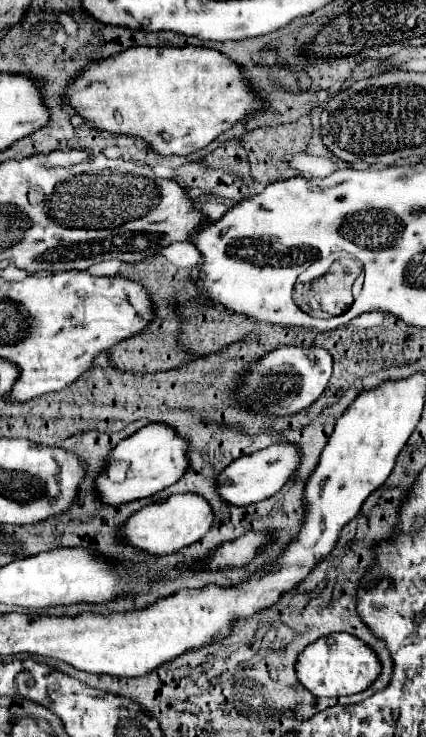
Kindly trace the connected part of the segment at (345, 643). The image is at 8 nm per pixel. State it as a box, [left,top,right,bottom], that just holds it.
[296,633,378,697]

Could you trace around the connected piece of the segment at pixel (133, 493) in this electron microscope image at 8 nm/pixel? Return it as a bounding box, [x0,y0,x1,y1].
[94,423,186,505]

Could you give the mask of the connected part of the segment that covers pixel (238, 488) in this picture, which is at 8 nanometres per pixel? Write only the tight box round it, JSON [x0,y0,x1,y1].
[218,443,298,505]

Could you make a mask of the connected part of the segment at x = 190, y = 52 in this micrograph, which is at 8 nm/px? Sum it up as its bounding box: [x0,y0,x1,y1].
[62,47,262,155]

